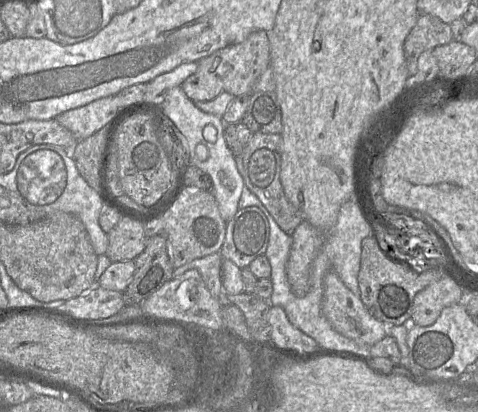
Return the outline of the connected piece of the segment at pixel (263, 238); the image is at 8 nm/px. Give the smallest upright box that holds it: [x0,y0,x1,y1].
[219,206,269,269]

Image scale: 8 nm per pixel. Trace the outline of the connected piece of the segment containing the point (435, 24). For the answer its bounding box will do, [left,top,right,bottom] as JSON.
[404,11,452,76]

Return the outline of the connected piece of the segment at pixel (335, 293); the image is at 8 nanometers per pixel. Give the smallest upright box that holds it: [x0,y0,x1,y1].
[322,271,386,347]

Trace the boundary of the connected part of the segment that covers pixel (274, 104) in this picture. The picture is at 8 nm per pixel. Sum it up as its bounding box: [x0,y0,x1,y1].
[241,91,282,134]

